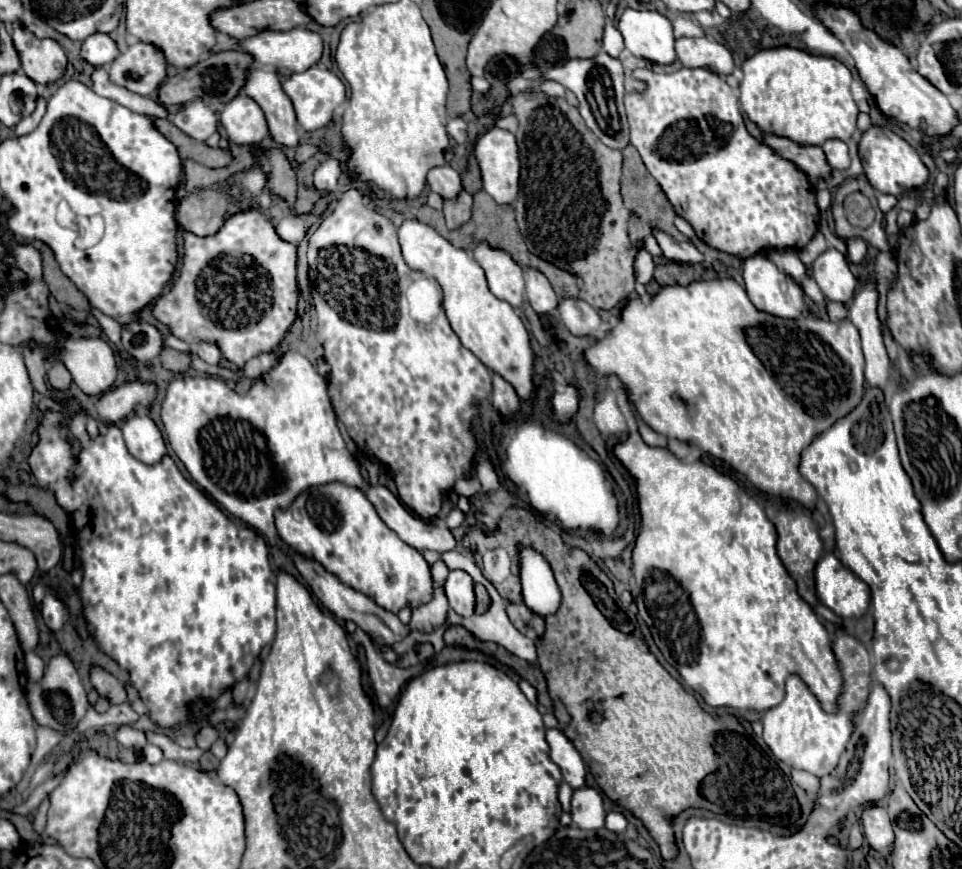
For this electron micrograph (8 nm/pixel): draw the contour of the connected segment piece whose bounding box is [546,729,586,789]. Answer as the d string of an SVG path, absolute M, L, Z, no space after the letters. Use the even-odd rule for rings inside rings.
M548 729L546 741L550 745L550 759L562 769L564 781L572 789L582 789L586 785L586 763L574 743L560 729Z

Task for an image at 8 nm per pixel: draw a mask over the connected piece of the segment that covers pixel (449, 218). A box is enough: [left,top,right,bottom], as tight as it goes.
[444,191,472,231]

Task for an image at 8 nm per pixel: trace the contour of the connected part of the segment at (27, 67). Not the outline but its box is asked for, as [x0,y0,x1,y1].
[14,23,66,85]

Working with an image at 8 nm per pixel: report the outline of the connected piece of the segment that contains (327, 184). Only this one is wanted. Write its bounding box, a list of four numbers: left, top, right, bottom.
[314,159,342,193]

